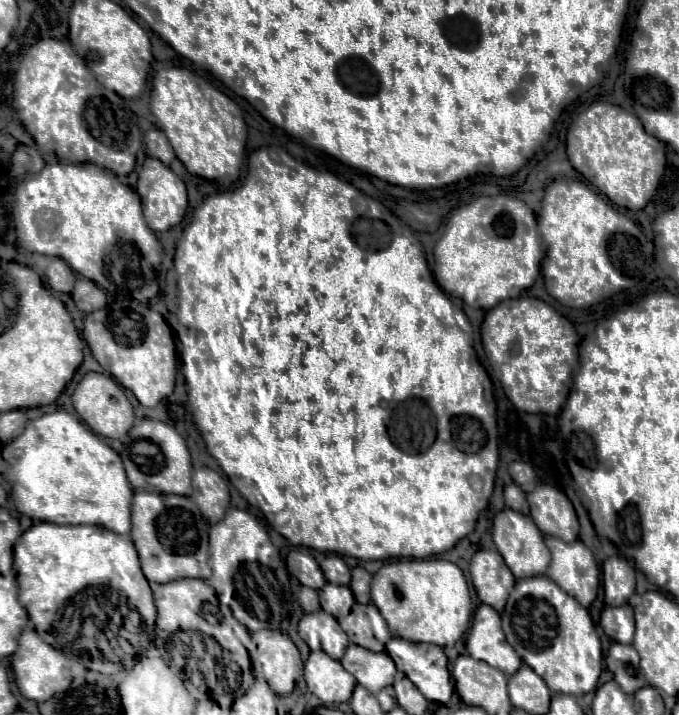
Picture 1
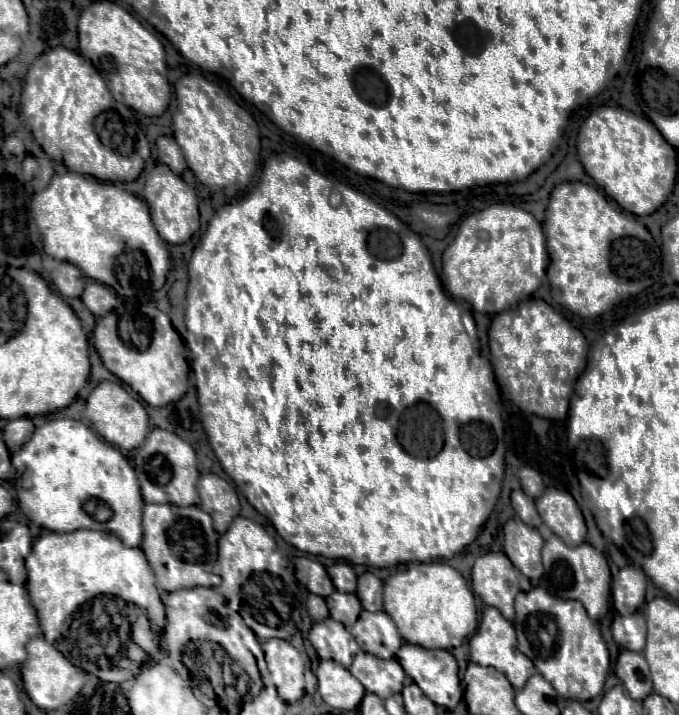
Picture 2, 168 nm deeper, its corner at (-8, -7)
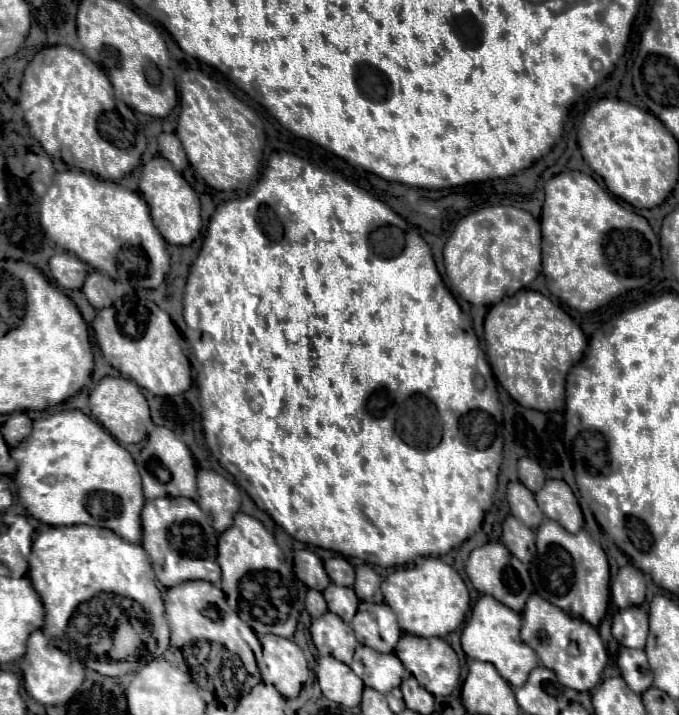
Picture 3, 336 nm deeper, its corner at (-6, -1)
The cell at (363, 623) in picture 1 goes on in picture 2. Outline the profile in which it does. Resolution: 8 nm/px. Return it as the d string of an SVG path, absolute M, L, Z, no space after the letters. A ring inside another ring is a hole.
M363 611L351 633L363 651L373 653L379 659L395 657L397 649L402 645L401 635L393 625L393 619L385 611Z

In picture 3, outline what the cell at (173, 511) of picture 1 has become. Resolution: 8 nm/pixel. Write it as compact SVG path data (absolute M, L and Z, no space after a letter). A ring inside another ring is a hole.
M169 497L149 501L143 507L141 523L143 523L141 545L153 561L155 577L165 587L175 587L189 579L203 579L211 583L219 581L221 571L215 561L217 535L215 535L215 529L207 523L207 515L199 509L195 501L183 499L183 497L179 497L177 501L171 501Z

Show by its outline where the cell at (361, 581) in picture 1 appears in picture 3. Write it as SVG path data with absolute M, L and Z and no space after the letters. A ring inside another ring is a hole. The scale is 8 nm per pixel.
M359 565L357 567L357 579L355 579L355 593L361 601L367 603L383 603L383 595L381 595L381 577L371 569L371 565Z

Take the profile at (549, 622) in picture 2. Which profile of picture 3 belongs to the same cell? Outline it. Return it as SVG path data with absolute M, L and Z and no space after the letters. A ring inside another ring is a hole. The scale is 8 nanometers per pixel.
M531 593L527 599L527 609L523 607L523 627L521 627L521 639L527 643L537 655L543 667L555 671L559 683L565 687L571 687L575 691L591 691L599 685L603 669L607 665L607 649L597 633L595 627L591 627L587 621L569 615L567 611L555 607L553 603L547 603L541 595ZM575 643L579 649L579 655L569 653L569 645Z

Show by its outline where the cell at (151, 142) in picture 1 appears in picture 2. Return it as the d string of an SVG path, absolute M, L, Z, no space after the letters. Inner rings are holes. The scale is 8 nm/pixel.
M159 137L157 139L157 155L159 155L159 161L169 165L169 169L173 169L173 173L177 173L177 175L181 175L187 169L185 157L173 137Z

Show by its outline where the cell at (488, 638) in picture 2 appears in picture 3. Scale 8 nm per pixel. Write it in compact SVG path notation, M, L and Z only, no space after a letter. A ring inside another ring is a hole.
M481 595L461 635L463 651L471 659L493 663L495 669L503 675L503 679L507 679L513 687L521 687L527 681L527 675L531 673L531 669L539 665L539 661L537 661L535 651L519 639L519 627L521 627L519 613L501 605L491 595Z

